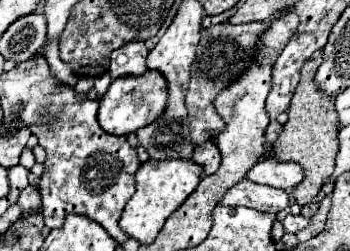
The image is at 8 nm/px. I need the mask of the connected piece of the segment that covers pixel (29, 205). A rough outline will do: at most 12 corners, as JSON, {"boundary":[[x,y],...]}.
{"boundary":[[29,185],[21,192],[17,206],[21,218],[37,214],[41,208],[41,194]]}

